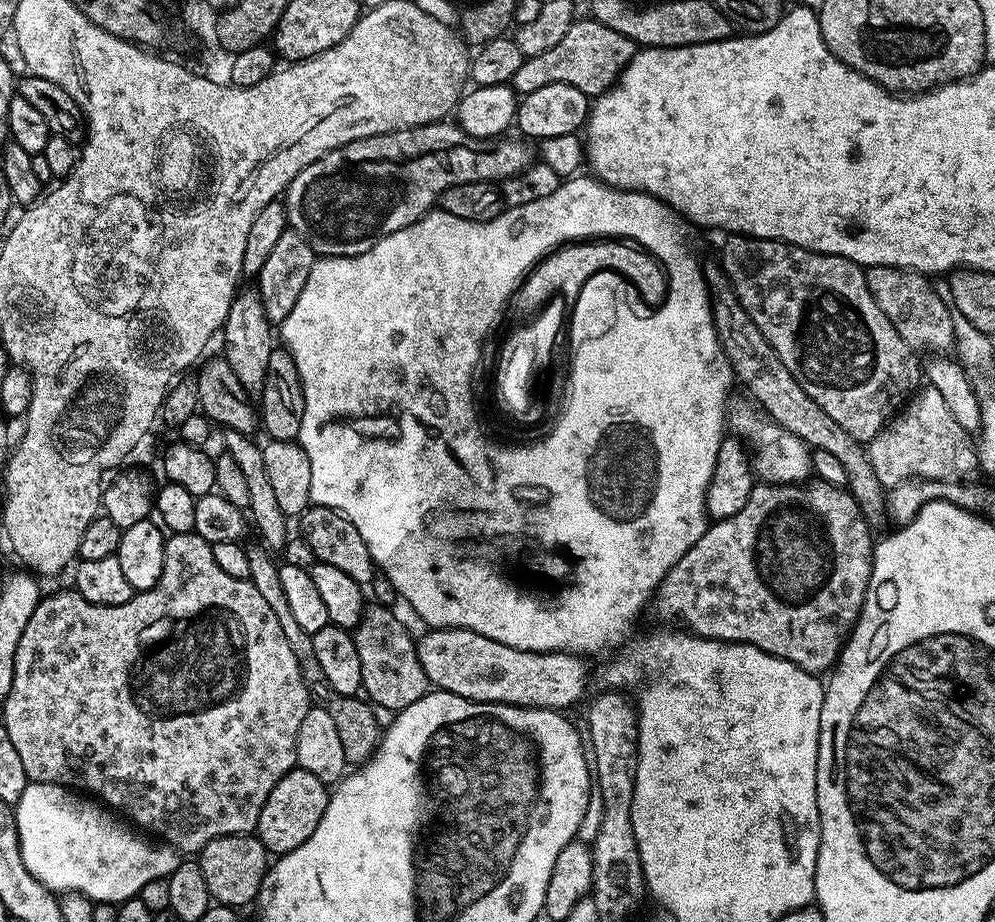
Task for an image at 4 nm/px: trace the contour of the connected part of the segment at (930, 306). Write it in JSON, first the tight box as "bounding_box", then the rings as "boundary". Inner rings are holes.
{"bounding_box":[864,266,954,354],"boundary":[[[874,266],[864,273],[866,286],[874,294],[874,302],[890,318],[890,326],[898,330],[902,342],[913,350],[925,348],[928,354],[944,354],[953,347],[954,326],[952,325],[953,309],[943,295],[932,289],[927,275],[922,272],[911,272],[909,268],[891,268]],[[948,348],[948,351],[946,351]]]}

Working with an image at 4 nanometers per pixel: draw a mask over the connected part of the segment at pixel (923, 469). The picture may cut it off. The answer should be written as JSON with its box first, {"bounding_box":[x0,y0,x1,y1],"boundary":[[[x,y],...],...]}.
{"bounding_box":[866,386,978,490],"boundary":[[[931,386],[921,387],[885,424],[883,430],[873,440],[867,441],[866,451],[878,482],[888,490],[902,480],[917,478],[963,481],[978,468],[977,445],[973,437],[958,424],[941,394]]]}

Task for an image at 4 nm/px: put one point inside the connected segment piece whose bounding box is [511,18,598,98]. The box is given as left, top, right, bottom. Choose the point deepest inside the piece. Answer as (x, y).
(572, 62)

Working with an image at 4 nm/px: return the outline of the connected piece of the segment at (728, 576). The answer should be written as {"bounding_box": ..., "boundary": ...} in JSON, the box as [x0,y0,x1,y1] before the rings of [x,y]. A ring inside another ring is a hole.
{"bounding_box":[662,478,874,673],"boundary":[[[815,478],[809,479],[803,487],[790,484],[757,483],[752,489],[746,506],[742,506],[742,510],[738,510],[738,514],[730,518],[709,523],[702,538],[698,538],[698,542],[694,542],[694,546],[690,546],[690,550],[686,550],[686,554],[682,554],[682,558],[678,558],[676,565],[666,574],[662,593],[664,592],[664,600],[668,603],[668,614],[674,620],[681,620],[684,623],[681,625],[687,631],[704,636],[708,640],[730,640],[734,644],[753,644],[758,646],[758,650],[766,650],[766,654],[774,654],[778,658],[794,662],[794,666],[807,672],[827,673],[839,660],[846,637],[856,627],[856,619],[860,617],[860,611],[864,605],[872,573],[872,549],[874,547],[874,536],[871,536],[868,531],[870,531],[870,525],[861,514],[858,502],[847,488],[830,486]]]}

